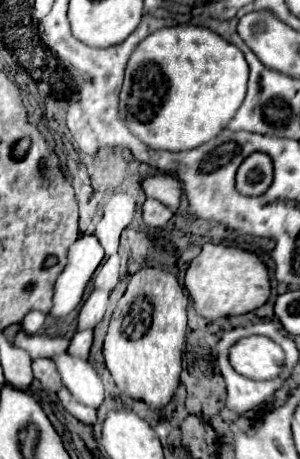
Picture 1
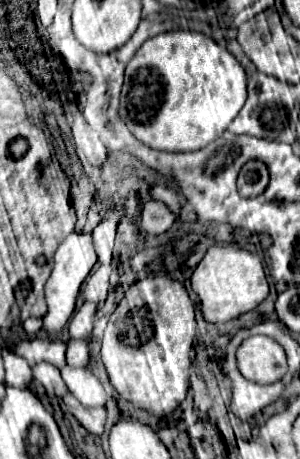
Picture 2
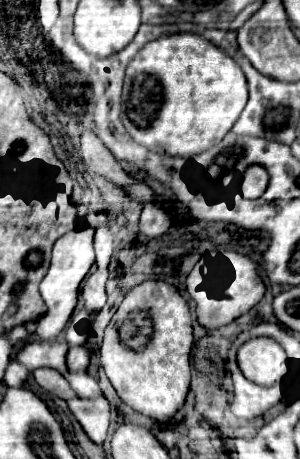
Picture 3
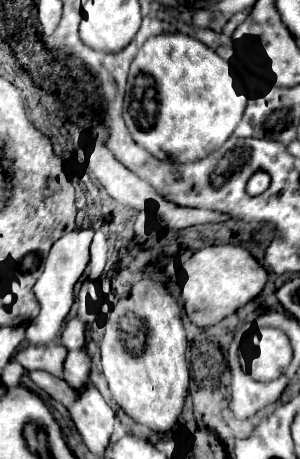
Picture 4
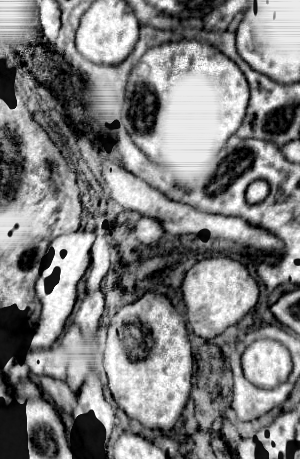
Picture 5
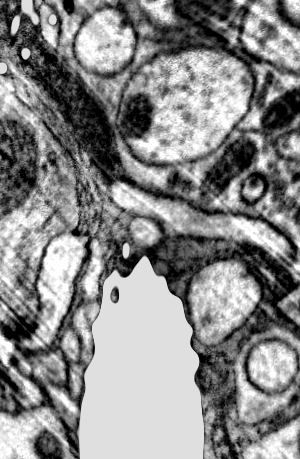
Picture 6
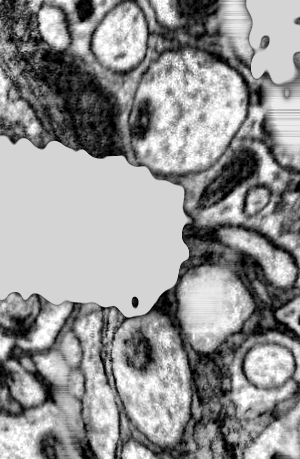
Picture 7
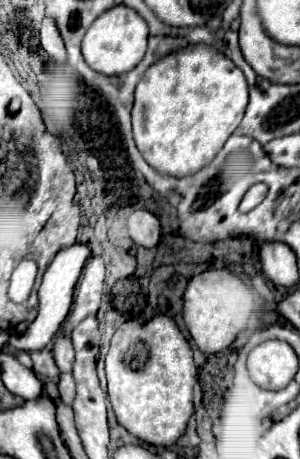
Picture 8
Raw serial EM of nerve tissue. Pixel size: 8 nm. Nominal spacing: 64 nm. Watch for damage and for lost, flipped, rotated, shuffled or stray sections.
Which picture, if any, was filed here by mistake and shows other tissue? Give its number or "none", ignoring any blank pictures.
none

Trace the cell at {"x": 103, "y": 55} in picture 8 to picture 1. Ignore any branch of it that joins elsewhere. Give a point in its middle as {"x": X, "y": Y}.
{"x": 108, "y": 7}

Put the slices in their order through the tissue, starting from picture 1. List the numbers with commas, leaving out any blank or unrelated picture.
1, 2, 3, 4, 5, 6, 7, 8

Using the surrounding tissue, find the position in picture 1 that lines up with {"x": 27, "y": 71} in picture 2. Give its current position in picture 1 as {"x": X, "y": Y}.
{"x": 25, "y": 70}

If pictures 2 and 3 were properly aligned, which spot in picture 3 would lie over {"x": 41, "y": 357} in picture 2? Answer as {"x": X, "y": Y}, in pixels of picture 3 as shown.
{"x": 41, "y": 357}

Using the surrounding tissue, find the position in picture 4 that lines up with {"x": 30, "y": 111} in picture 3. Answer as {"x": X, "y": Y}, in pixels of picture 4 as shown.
{"x": 30, "y": 116}

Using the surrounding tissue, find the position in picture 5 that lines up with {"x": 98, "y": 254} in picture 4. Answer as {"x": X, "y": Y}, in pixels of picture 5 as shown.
{"x": 101, "y": 255}

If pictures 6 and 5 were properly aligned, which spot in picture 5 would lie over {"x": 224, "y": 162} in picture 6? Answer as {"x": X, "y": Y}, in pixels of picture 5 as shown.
{"x": 225, "y": 171}

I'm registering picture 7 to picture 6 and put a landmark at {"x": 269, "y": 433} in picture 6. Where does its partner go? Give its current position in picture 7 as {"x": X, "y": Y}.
{"x": 266, "y": 424}

